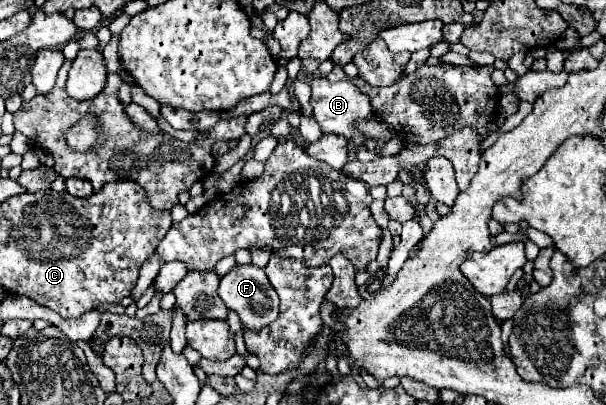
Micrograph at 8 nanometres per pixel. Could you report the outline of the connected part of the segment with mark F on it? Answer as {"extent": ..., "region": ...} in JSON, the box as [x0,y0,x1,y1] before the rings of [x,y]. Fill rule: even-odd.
{"extent":[218,263,278,329],"region":[[[254,263],[248,265],[236,265],[230,273],[226,273],[220,279],[220,287],[218,287],[218,295],[222,297],[222,301],[226,303],[228,309],[234,309],[240,317],[240,321],[248,327],[248,329],[262,329],[264,325],[272,323],[278,317],[278,293],[274,291],[274,287],[270,285],[264,269],[256,267]]]}

